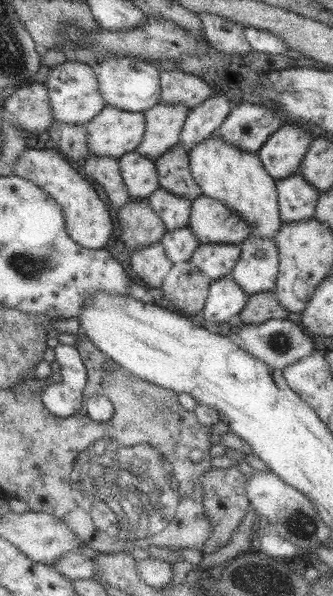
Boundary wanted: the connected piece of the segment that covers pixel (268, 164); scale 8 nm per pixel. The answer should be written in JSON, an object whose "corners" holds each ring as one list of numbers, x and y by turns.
{"corners":[[283,124,257,153,264,169,274,180,297,174,312,138,298,126]]}

